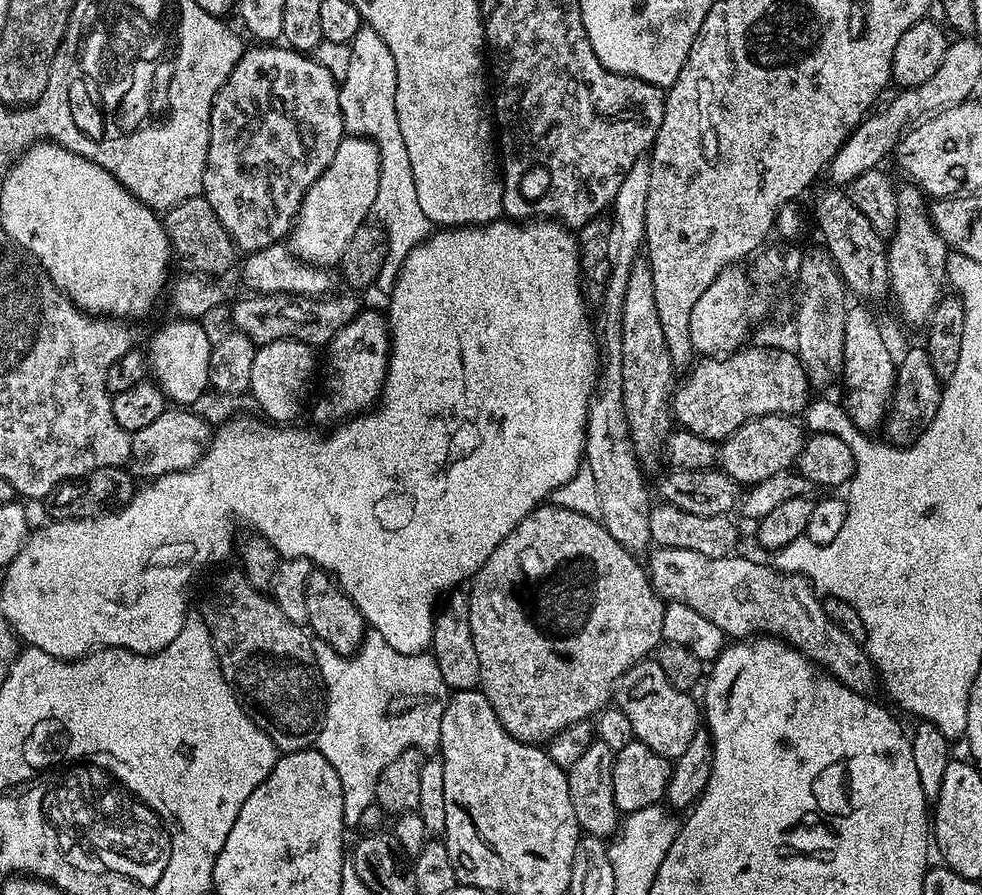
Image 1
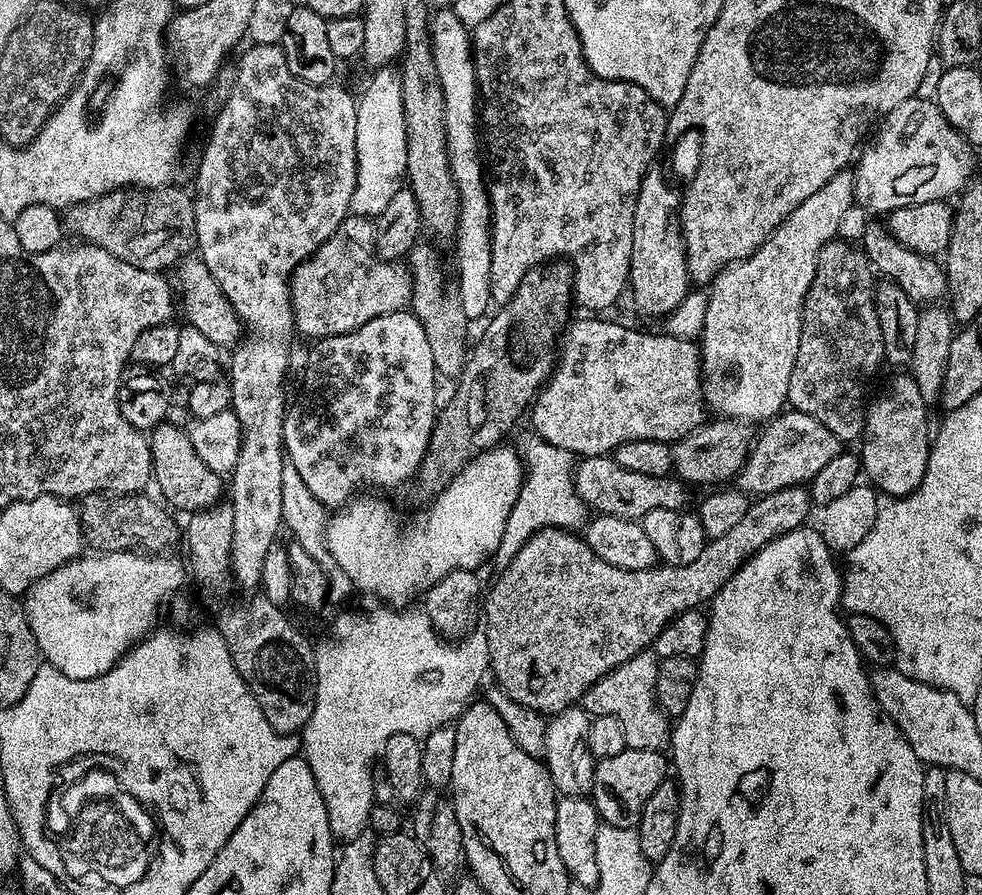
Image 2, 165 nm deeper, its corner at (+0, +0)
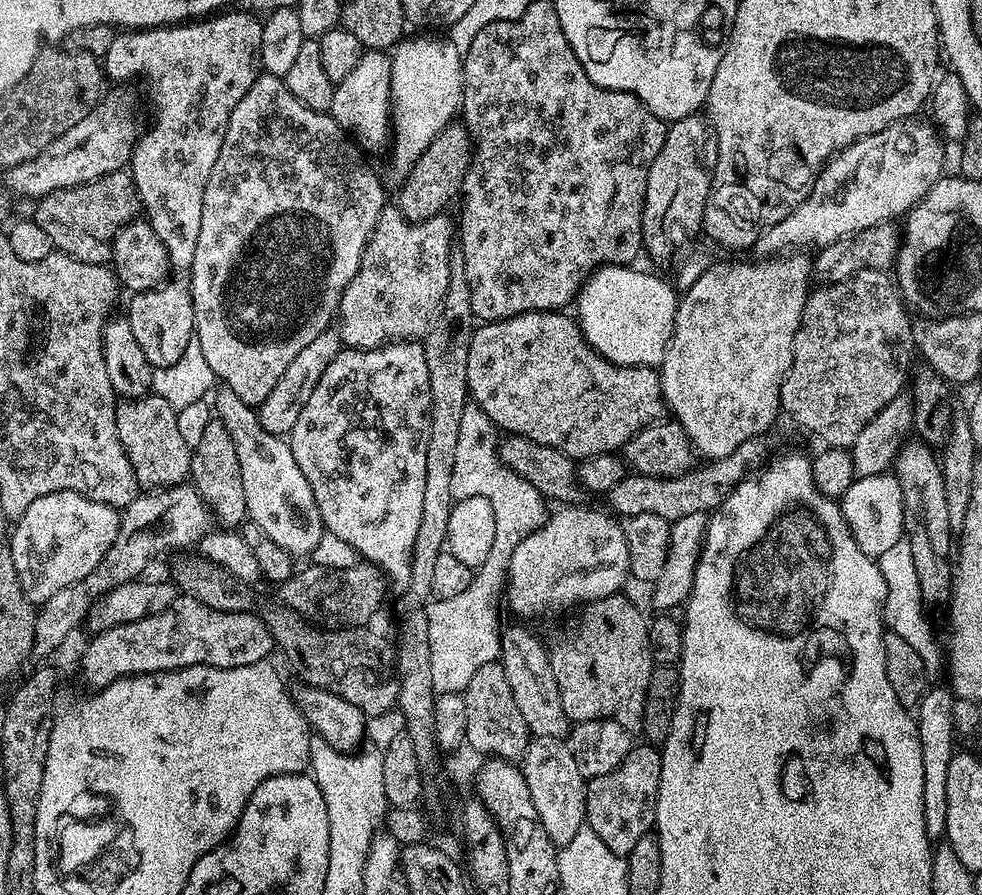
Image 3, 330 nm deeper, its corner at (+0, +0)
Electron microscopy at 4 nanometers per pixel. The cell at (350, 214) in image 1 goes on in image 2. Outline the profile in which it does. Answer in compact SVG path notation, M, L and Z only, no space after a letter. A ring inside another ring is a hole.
M377 67L356 101L356 185L351 211L374 218L394 198L406 176L406 122L397 69Z

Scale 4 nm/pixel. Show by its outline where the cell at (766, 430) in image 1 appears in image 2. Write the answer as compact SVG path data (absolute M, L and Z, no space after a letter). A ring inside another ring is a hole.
M716 418L713 424L711 422L701 424L688 436L684 436L671 445L675 475L689 486L695 486L695 484L720 486L731 481L740 475L740 468L752 450L754 443L754 428L753 432L752 428L751 423L727 418Z

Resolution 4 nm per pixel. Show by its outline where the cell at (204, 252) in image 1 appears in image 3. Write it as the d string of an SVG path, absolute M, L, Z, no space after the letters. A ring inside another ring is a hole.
M124 170L73 188L54 190L39 197L35 204L35 222L42 234L46 234L53 249L78 258L78 262L91 264L108 264L111 261L113 238L122 226L137 219L141 211L140 196L131 175Z

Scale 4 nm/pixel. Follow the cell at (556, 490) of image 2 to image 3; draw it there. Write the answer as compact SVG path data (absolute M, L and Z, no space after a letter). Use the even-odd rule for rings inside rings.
M467 406L462 410L462 418L458 422L458 446L454 450L454 478L450 478L452 495L456 498L465 496L485 496L490 502L490 510L494 510L494 546L490 546L490 554L486 554L486 562L475 569L474 575L467 586L461 587L457 596L448 596L431 601L426 608L427 625L430 639L430 672L433 689L437 693L463 692L474 676L478 667L488 665L501 657L500 634L502 623L496 617L495 600L501 599L505 591L506 573L511 555L515 547L530 533L538 530L546 519L544 512L545 497L541 496L526 478L514 474L500 461L498 451L498 429L488 415L475 406Z

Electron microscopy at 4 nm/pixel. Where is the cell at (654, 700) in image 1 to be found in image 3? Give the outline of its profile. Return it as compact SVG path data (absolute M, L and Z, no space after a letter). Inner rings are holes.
M617 594L602 597L583 605L584 613L576 620L572 632L560 636L548 652L548 661L554 670L554 682L558 682L558 694L562 698L562 710L569 721L613 720L629 734L640 734L644 730L644 703L646 686L650 686L650 674L654 661L650 654L648 637L649 621L624 597Z

